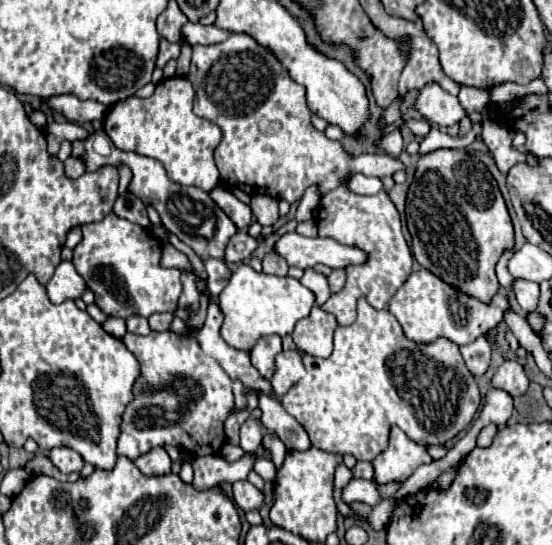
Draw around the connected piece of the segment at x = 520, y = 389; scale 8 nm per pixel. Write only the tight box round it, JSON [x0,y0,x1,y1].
[491,361,529,399]

